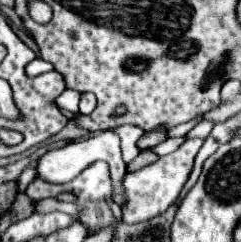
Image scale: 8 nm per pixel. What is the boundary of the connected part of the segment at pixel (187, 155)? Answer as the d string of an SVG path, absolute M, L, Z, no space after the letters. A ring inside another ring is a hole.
M191 138L177 152L173 152L169 156L161 156L157 162L149 164L137 172L125 174L123 186L125 186L125 194L127 194L127 204L123 206L124 223L135 224L135 222L155 218L155 216L163 214L179 198L179 194L193 170L193 160L195 160L199 148L203 146L203 142L205 142L205 138Z

